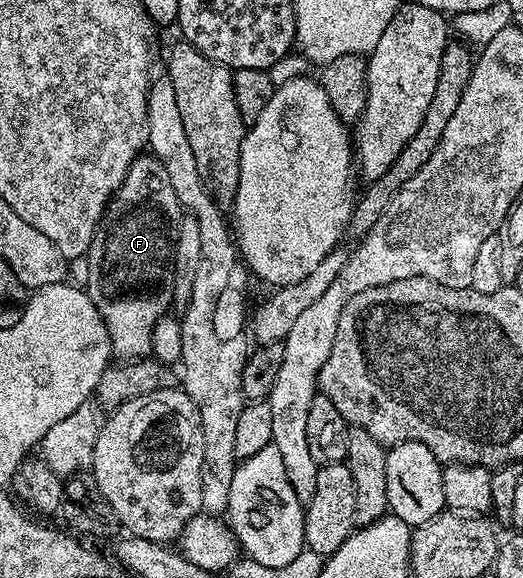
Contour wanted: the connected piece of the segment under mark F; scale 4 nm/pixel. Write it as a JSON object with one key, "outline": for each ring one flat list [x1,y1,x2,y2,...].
{"outline":[[141,154,136,157,136,161,130,166,122,186,114,193,104,209,104,219,100,221,100,226,92,236,92,241,86,253,88,260,88,284,86,291,88,297,94,302,98,314,102,314,102,322,108,331,108,337,112,343,113,353,120,358,144,358,152,352,152,332,156,328,164,315,172,308,172,271,174,270,174,258,172,257,172,246,178,242,178,226,182,209,178,202,178,194,174,194,174,186,170,186,170,177,166,175,166,166,158,162,151,154]]}

